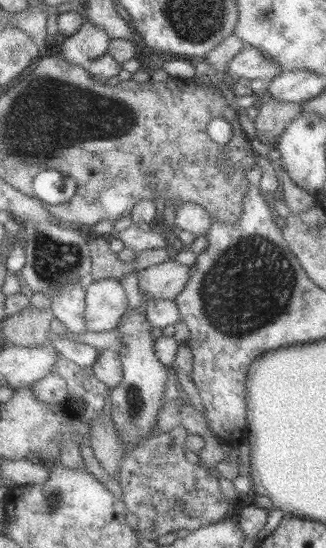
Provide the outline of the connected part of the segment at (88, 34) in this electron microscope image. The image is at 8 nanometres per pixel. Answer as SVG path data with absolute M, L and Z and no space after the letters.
M88 20L77 35L67 37L62 43L60 56L73 65L88 67L93 60L107 55L109 46L109 35Z

